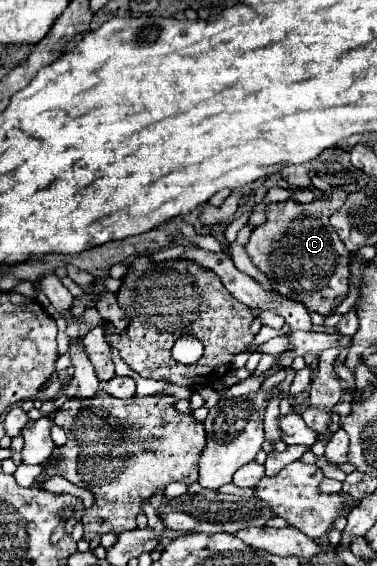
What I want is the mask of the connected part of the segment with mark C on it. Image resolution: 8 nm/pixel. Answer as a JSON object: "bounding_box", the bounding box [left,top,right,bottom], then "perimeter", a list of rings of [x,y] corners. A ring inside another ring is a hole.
{"bounding_box":[246,188,350,316],"perimeter":[[[334,188],[332,194],[314,198],[310,204],[300,204],[296,200],[270,202],[266,206],[268,220],[252,230],[250,242],[246,244],[250,260],[270,278],[276,292],[288,296],[290,300],[302,302],[306,308],[322,316],[330,314],[336,298],[348,292],[350,252],[328,222],[330,214],[336,212],[344,202],[346,192],[340,188]]]}

